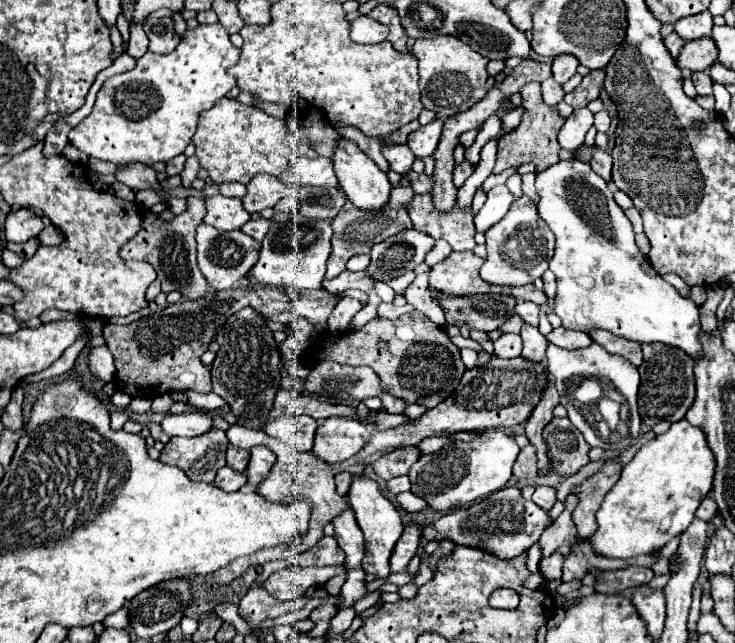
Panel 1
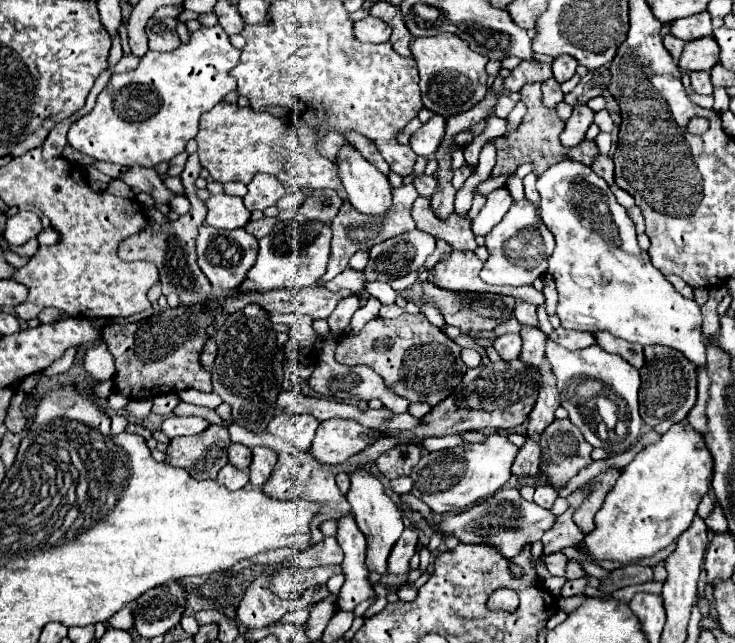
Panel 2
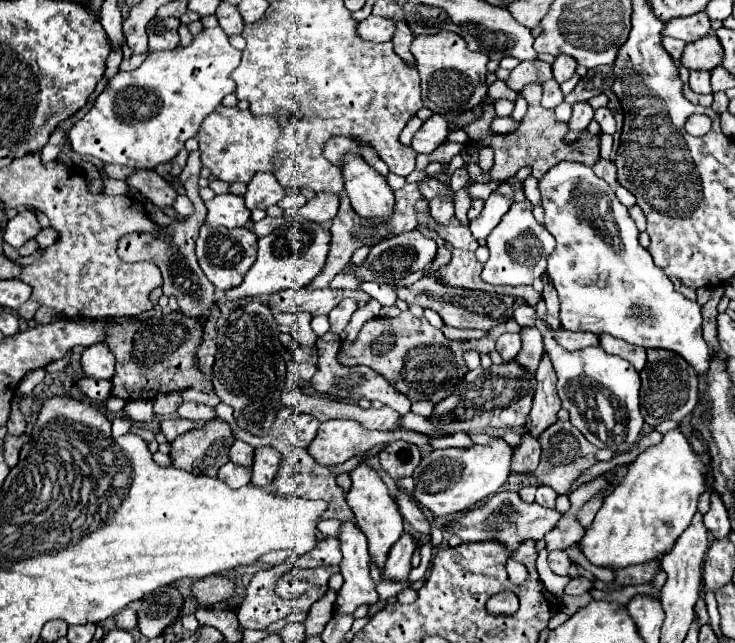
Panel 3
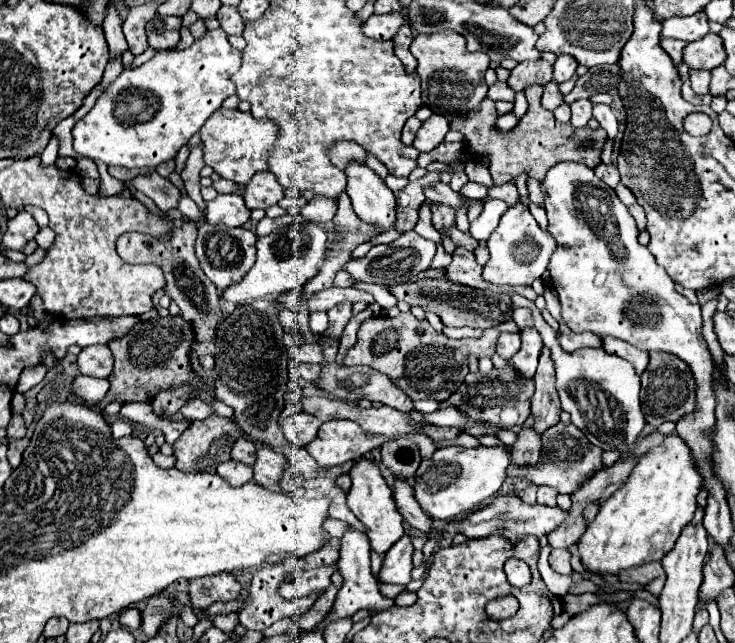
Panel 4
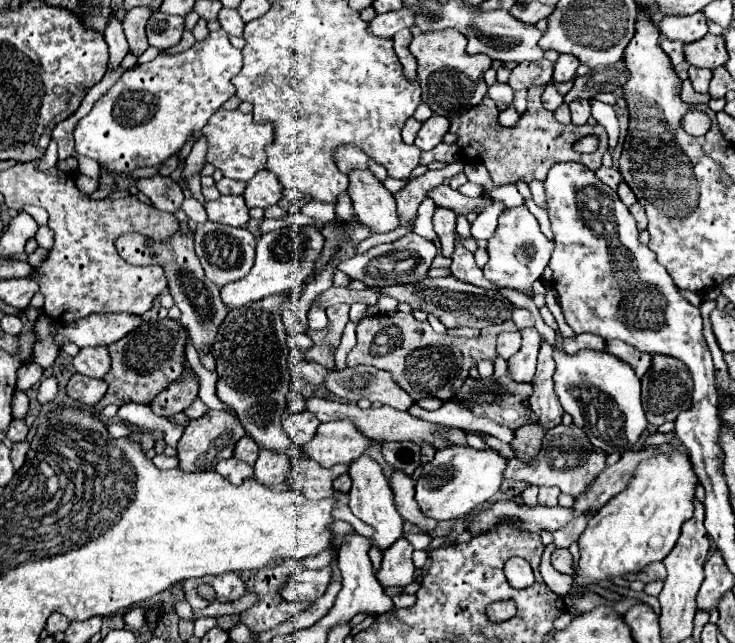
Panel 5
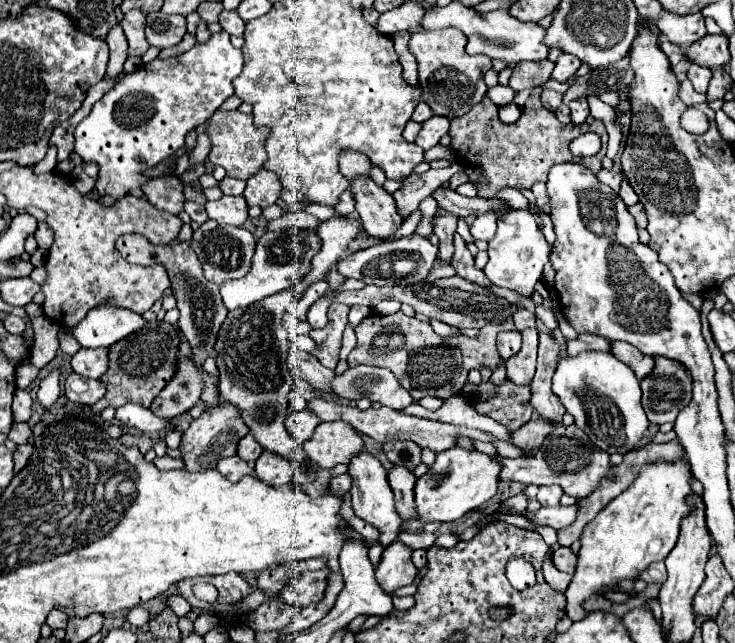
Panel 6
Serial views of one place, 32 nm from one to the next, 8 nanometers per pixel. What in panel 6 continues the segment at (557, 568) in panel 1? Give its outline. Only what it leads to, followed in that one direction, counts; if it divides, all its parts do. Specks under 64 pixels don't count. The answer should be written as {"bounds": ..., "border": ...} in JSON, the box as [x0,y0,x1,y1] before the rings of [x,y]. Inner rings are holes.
{"bounds":[552,546,576,574],"border":[[[562,546],[562,548],[554,550],[552,562],[554,562],[554,566],[556,566],[558,570],[562,570],[562,572],[568,572],[568,574],[574,574],[574,572],[576,572],[576,554],[572,552],[572,548]]]}

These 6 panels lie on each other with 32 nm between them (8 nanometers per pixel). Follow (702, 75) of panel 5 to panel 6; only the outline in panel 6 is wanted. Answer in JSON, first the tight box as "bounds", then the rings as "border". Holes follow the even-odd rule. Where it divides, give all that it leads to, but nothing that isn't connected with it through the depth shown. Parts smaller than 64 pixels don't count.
{"bounds":[688,64,712,92],"border":[[[690,64],[688,80],[692,82],[696,92],[706,92],[710,78],[712,78],[712,70],[710,68],[704,68],[704,66],[698,66],[698,64]]]}

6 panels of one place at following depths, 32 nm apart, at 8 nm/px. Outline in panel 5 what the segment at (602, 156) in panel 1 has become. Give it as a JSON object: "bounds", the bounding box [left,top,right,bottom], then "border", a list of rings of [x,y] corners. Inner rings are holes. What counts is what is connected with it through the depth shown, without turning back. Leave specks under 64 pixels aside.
{"bounds":[596,168,622,190],"border":[[[600,168],[598,172],[596,172],[596,176],[604,182],[604,184],[608,184],[612,190],[618,190],[618,184],[622,182],[622,174],[616,170],[616,168]]]}

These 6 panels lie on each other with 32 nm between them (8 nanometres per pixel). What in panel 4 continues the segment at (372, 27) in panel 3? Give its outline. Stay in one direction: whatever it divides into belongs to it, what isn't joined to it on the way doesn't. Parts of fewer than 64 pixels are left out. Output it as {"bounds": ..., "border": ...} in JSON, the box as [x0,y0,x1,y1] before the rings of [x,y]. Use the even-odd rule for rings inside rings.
{"bounds":[364,10,410,40],"border":[[[406,10],[402,12],[392,12],[392,14],[382,14],[382,16],[370,16],[364,22],[364,34],[376,40],[390,40],[404,24],[410,24],[410,18]]]}

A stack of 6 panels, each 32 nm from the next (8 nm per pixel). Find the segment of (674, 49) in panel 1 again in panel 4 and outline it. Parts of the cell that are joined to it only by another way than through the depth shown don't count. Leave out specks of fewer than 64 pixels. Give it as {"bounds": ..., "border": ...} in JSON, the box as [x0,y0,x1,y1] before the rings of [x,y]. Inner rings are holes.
{"bounds":[660,38,686,66],"border":[[[662,38],[660,46],[666,50],[666,54],[672,58],[672,62],[678,66],[682,62],[682,48],[686,46],[682,40],[672,40],[672,38]]]}

